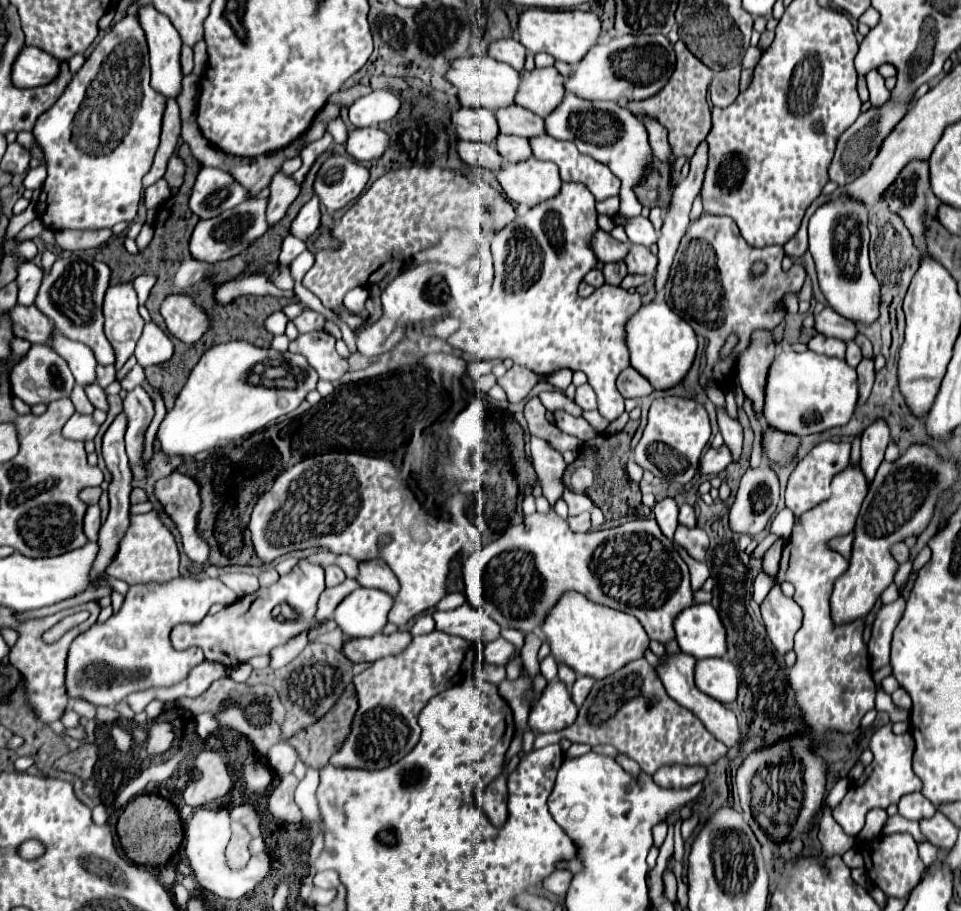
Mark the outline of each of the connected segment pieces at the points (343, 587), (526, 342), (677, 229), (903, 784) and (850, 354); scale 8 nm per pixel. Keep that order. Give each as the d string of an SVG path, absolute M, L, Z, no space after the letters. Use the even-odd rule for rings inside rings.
M345 579L341 585L337 587L331 587L331 589L325 589L319 597L319 603L317 603L317 611L315 611L315 623L323 623L327 621L331 615L333 615L333 609L341 603L341 599L345 595L349 595L351 591L355 591L359 587L359 583L355 579Z
M563 183L555 199L547 199L529 209L523 217L511 221L503 231L491 233L491 255L495 265L495 281L491 293L477 305L473 315L461 319L461 327L447 339L455 349L467 351L479 359L505 361L511 359L517 365L531 369L537 375L551 375L559 369L583 371L589 385L597 395L599 413L615 421L623 413L623 397L615 387L617 375L629 365L629 355L625 347L623 325L641 307L641 297L637 293L625 291L621 287L603 285L595 289L589 297L579 297L577 287L585 273L595 269L597 257L589 249L591 235L599 229L595 197L581 183Z
M703 141L699 145L699 149L695 151L695 155L691 157L689 161L691 169L689 169L689 175L685 179L681 179L681 183L673 189L673 197L671 197L671 203L669 203L669 209L665 211L665 219L663 219L663 227L661 227L661 235L659 235L659 241L657 241L657 247L659 247L659 265L657 265L657 273L655 273L655 287L657 291L663 289L667 277L669 277L669 267L673 263L673 255L679 247L679 241L681 237L685 235L687 231L687 225L689 225L689 211L691 211L691 205L693 205L693 199L699 195L701 191L701 183L703 183L703 175L705 175L705 167L707 167L707 143Z
M881 727L879 731L873 733L869 749L873 753L871 765L867 765L863 775L855 783L851 783L847 795L833 809L835 821L843 827L843 831L847 835L853 835L853 837L863 829L867 811L871 811L875 807L887 809L891 803L897 803L903 795L921 791L921 779L913 773L913 767L911 767L913 751L915 751L915 739L909 731L903 735L893 735L893 731L889 727Z
M845 341L845 345L847 345L847 363L849 363L849 367L857 367L859 363L861 363L861 349L857 347L857 343L855 341Z

